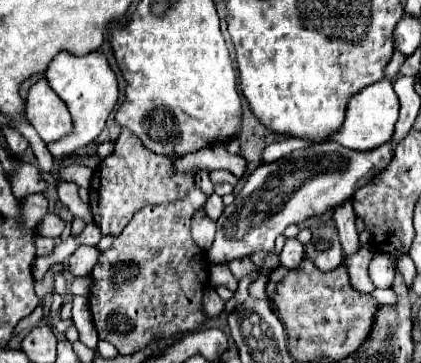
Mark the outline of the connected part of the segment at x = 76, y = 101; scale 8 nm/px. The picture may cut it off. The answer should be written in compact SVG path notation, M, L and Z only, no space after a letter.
M93 51L81 57L75 57L73 53L57 53L53 61L49 63L45 77L51 89L65 101L75 123L75 131L71 135L47 145L55 161L61 161L65 155L73 153L75 149L95 141L99 133L105 129L105 121L109 113L115 109L117 99L119 99L119 81L107 63L107 57L101 51Z

